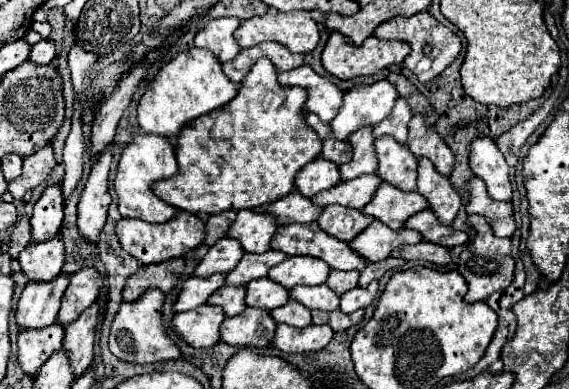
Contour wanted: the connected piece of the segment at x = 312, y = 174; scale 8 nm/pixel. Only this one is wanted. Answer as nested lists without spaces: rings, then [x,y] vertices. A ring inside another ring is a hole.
[[[317,158],[299,170],[295,176],[295,190],[305,198],[313,198],[323,190],[337,186],[337,182],[339,168],[333,162],[321,162],[321,158]]]

